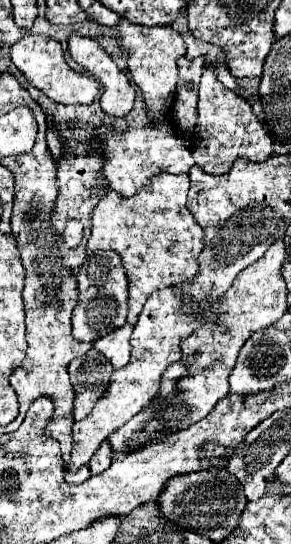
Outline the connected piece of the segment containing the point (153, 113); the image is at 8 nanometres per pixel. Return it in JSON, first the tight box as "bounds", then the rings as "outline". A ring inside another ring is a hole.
{"bounds":[116,18,186,124],"outline":[[[124,18],[116,28],[118,44],[124,52],[128,52],[128,68],[132,68],[132,80],[140,88],[146,104],[146,116],[150,124],[164,124],[166,114],[172,108],[178,82],[176,60],[186,54],[186,44],[172,26],[142,26]]]}

